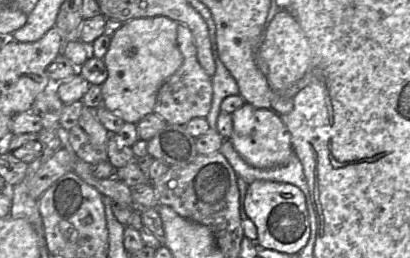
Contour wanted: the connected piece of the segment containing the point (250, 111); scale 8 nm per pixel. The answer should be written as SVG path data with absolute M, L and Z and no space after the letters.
M244 103L232 114L233 132L230 141L234 149L249 165L259 169L270 169L288 163L293 155L290 134L273 112Z

